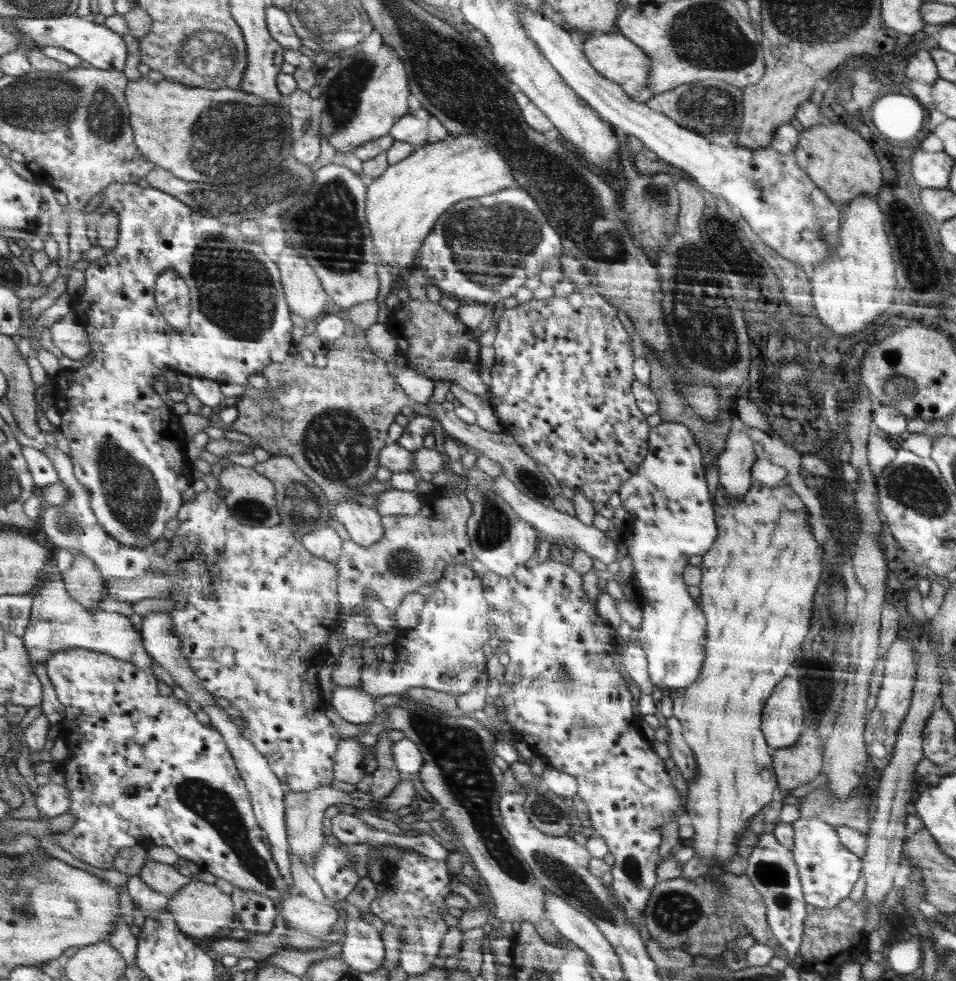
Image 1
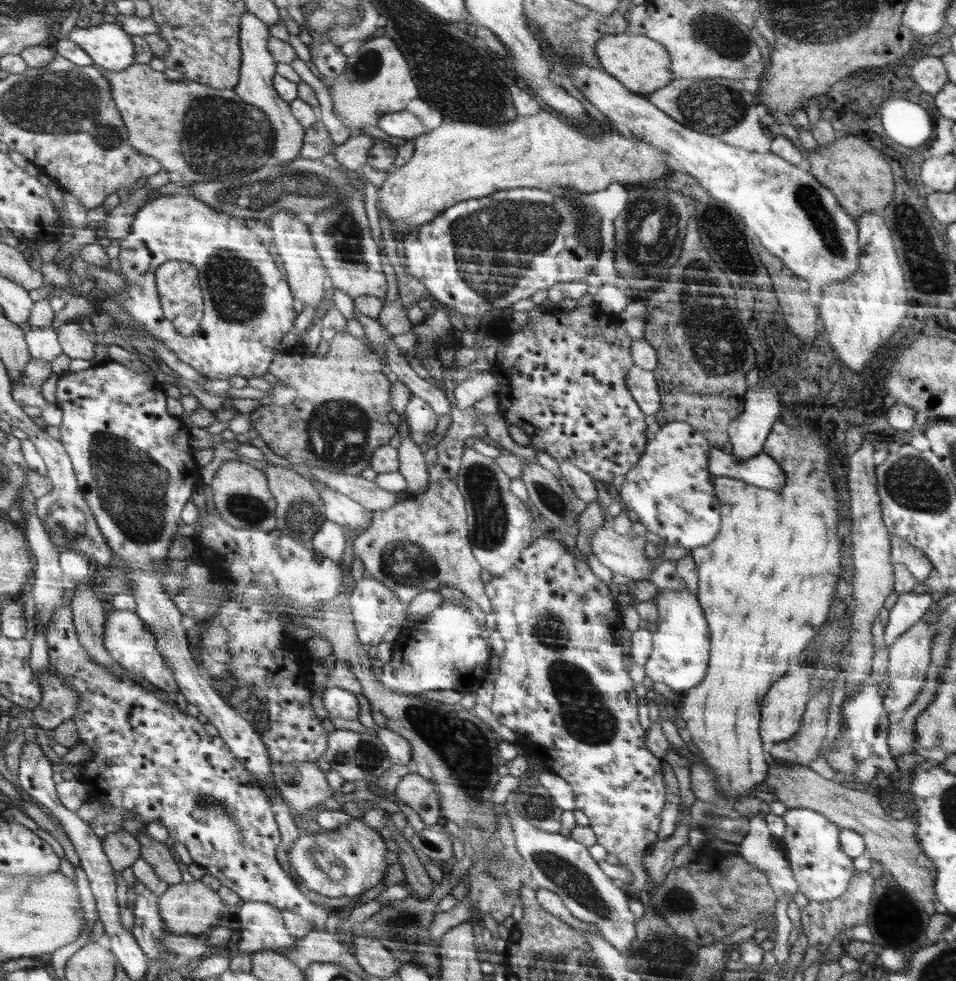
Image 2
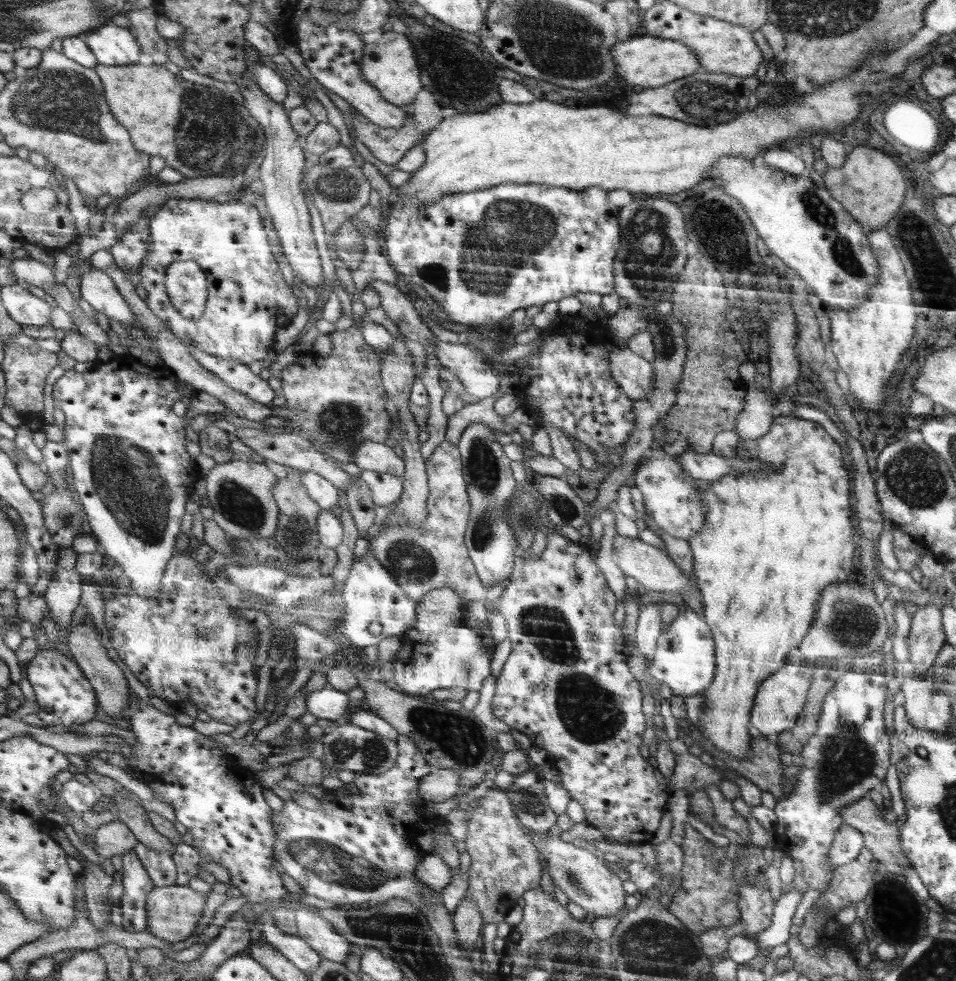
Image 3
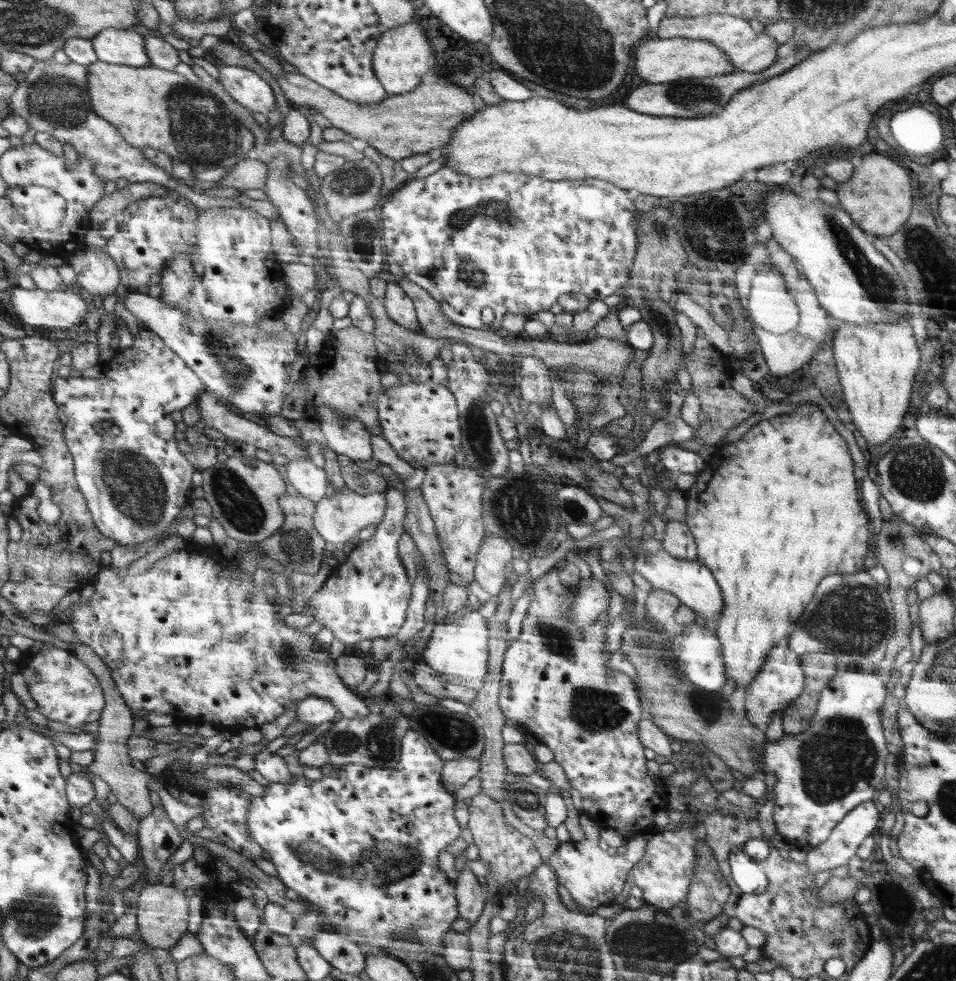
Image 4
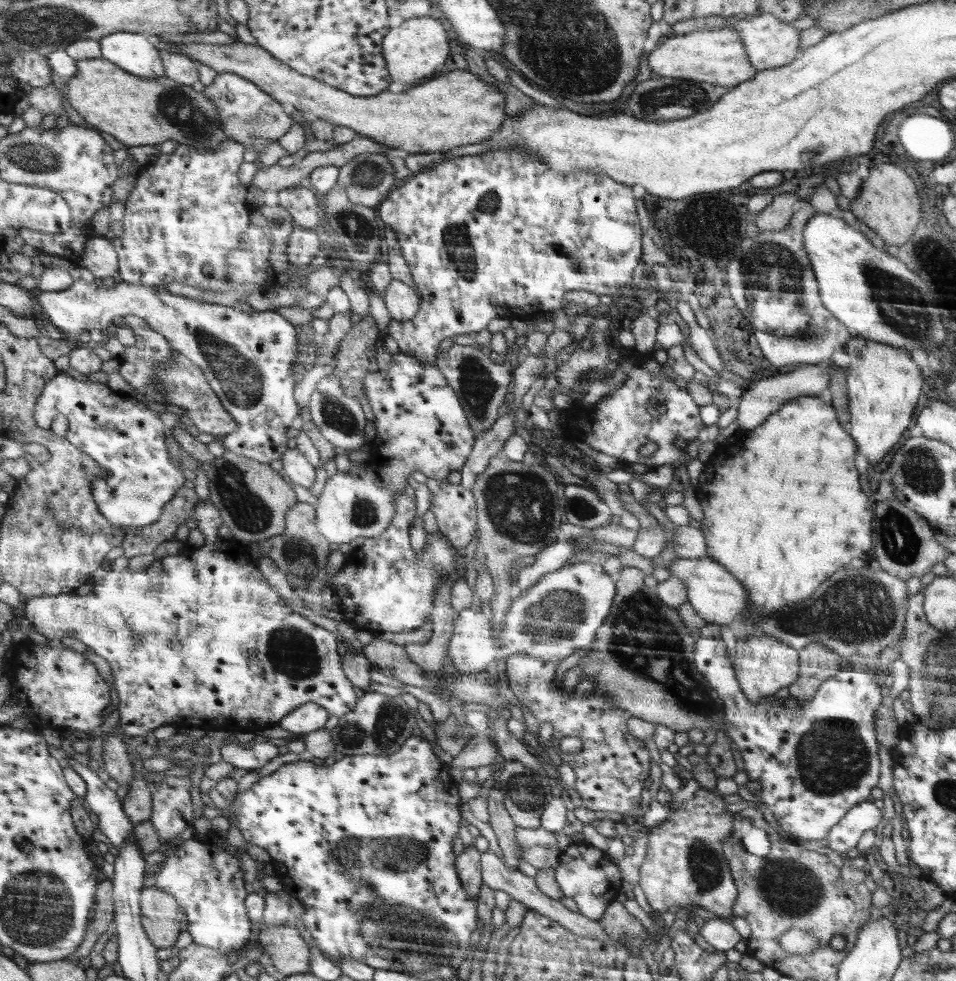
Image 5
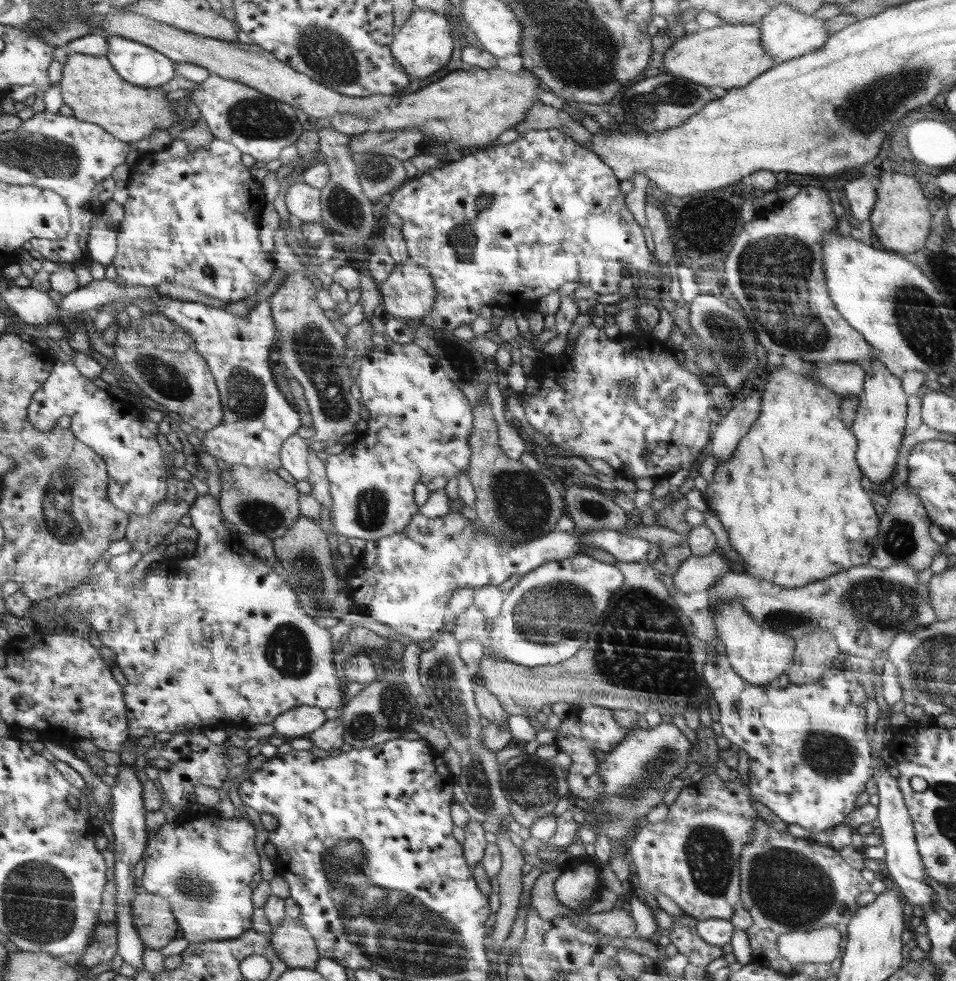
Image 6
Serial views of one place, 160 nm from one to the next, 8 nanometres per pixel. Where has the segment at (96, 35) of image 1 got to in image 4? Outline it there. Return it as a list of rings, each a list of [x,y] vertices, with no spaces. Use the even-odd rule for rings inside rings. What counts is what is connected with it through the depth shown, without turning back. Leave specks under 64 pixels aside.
[[[106,29],[93,42],[100,61],[138,68],[153,64],[146,48],[146,36],[133,29]]]

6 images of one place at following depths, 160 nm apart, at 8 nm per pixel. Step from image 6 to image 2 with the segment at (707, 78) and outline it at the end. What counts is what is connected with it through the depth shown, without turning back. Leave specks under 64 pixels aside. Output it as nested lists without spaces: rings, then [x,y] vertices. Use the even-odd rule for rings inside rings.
[[[621,33],[607,35],[598,41],[594,48],[602,69],[621,81],[633,93],[647,96],[649,93],[666,87],[674,79],[671,71],[671,56],[662,44],[646,38]]]

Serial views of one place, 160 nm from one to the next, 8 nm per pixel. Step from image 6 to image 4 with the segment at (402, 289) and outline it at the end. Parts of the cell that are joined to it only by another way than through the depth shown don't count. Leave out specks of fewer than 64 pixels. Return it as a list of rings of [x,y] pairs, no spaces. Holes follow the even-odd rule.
[[[387,283],[385,290],[385,309],[387,315],[405,329],[423,334],[417,320],[416,306],[413,300],[395,283]]]

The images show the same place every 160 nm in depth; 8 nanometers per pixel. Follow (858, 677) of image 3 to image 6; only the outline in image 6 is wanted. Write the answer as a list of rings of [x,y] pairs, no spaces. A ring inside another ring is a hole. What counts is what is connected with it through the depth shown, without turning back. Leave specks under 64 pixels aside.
[[[719,647],[716,660],[706,661],[706,668],[704,668],[704,677],[708,682],[708,687],[713,691],[713,696],[718,702],[720,712],[720,724],[722,725],[722,734],[725,738],[738,745],[746,755],[749,756],[749,788],[755,800],[761,802],[763,807],[766,807],[768,814],[772,817],[777,817],[785,825],[800,824],[809,832],[822,832],[827,828],[834,828],[838,826],[844,816],[848,812],[854,810],[854,802],[858,798],[860,792],[864,792],[864,784],[872,778],[872,764],[870,764],[870,744],[868,744],[868,736],[866,736],[866,706],[867,696],[864,694],[864,683],[862,680],[856,680],[856,674],[847,669],[836,670],[829,674],[824,674],[822,678],[814,682],[806,684],[792,684],[789,683],[786,687],[777,687],[774,684],[766,686],[750,684],[745,681],[741,675],[729,663],[727,655],[723,648]]]

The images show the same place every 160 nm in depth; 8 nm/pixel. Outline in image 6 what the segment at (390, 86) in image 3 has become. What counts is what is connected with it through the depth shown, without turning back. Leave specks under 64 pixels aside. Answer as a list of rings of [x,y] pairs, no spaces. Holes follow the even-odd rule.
[[[420,8],[420,10],[414,10],[408,20],[401,26],[390,48],[393,56],[406,68],[406,72],[409,72],[415,78],[426,78],[430,74],[434,74],[438,68],[447,66],[450,54],[454,50],[452,42],[454,40],[450,36],[448,20],[434,10]]]

